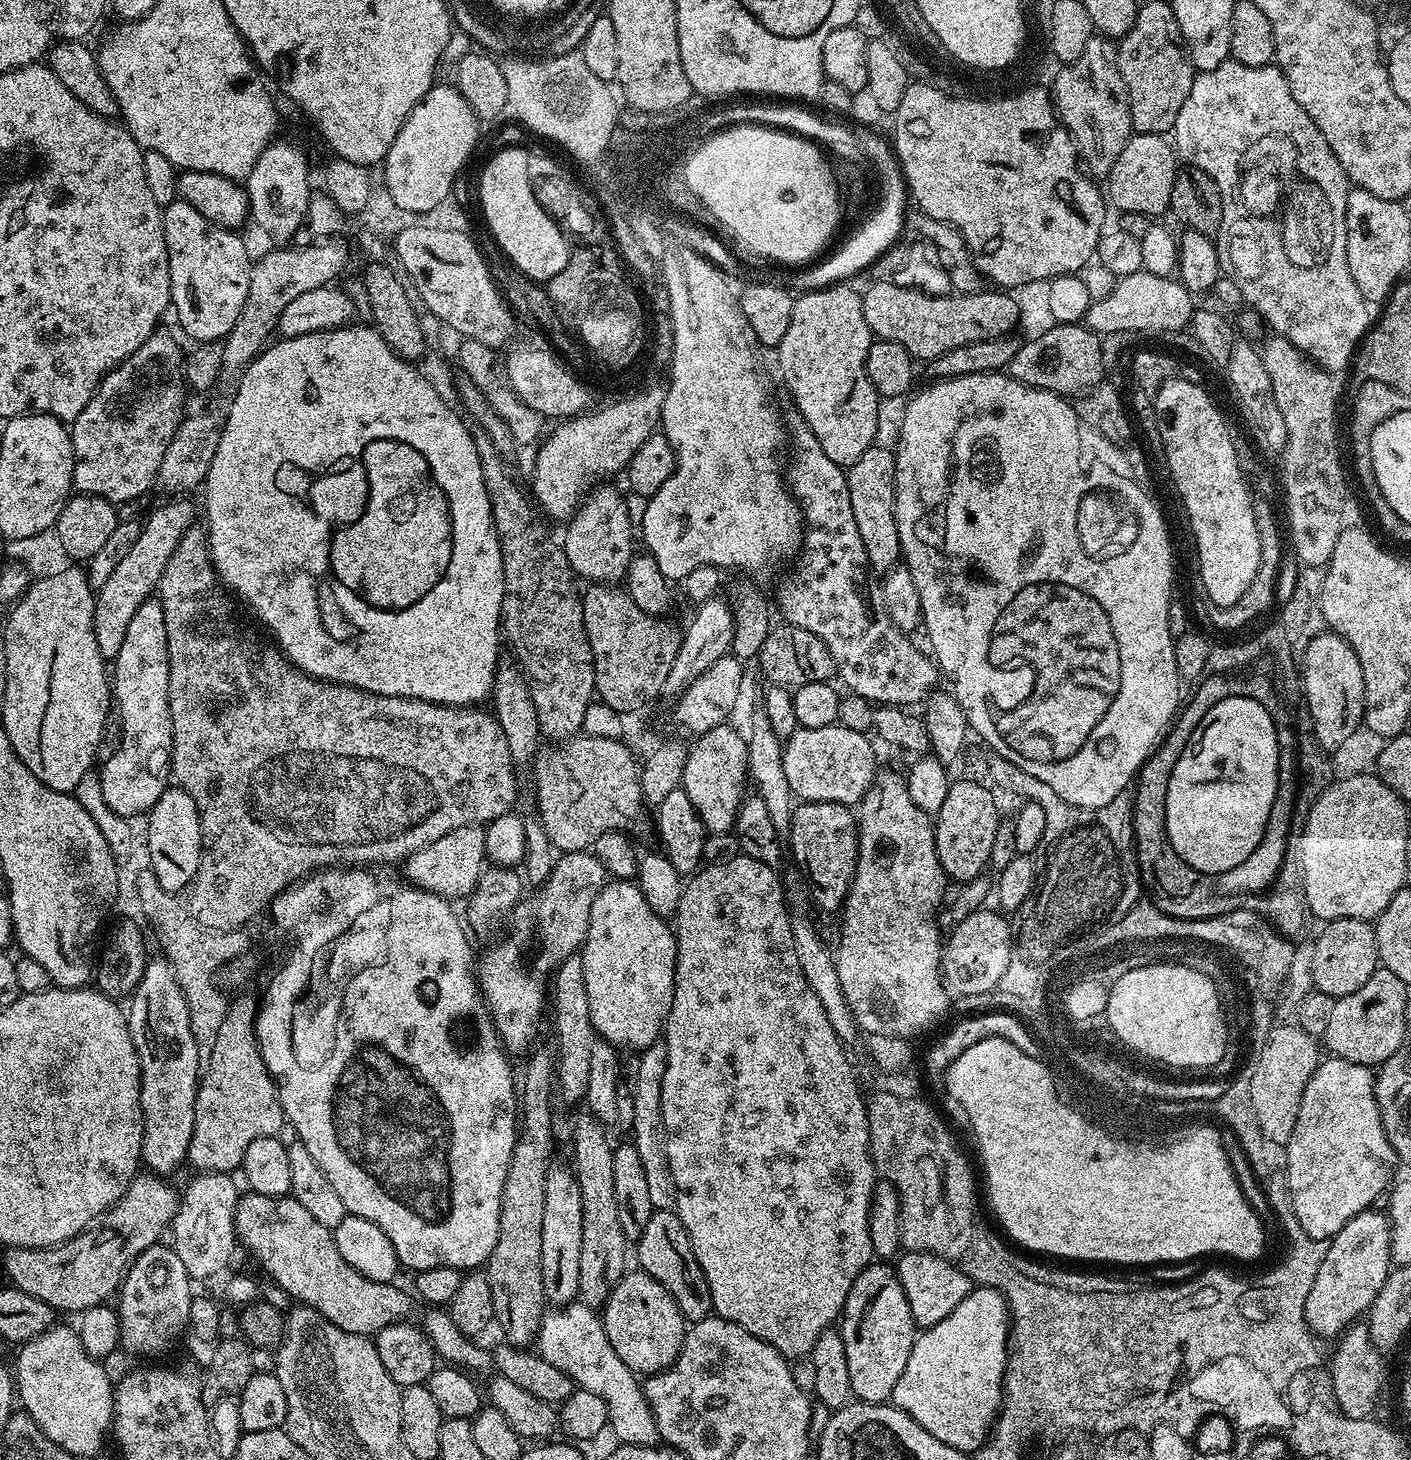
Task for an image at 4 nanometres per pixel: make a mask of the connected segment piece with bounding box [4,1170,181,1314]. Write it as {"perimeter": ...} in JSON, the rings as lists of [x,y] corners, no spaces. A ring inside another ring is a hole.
{"perimeter":[[[147,1170],[137,1171],[130,1182],[130,1186],[118,1198],[113,1208],[108,1209],[94,1224],[88,1225],[64,1244],[55,1244],[52,1248],[8,1248],[4,1256],[4,1270],[8,1274],[11,1287],[22,1290],[42,1302],[46,1302],[57,1313],[74,1312],[81,1314],[86,1309],[111,1301],[119,1293],[120,1284],[130,1270],[130,1266],[150,1246],[154,1246],[161,1239],[160,1236],[169,1231],[172,1219],[180,1205],[181,1193],[175,1192],[167,1184],[163,1175]]]}

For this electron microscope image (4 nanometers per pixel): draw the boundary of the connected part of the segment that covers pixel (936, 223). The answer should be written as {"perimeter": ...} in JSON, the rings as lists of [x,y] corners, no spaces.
{"perimeter":[[[919,210],[909,211],[904,220],[904,226],[900,232],[899,237],[885,251],[879,256],[878,259],[873,261],[866,270],[863,270],[853,276],[850,280],[853,287],[861,287],[863,284],[876,283],[882,281],[884,278],[888,278],[890,274],[896,274],[896,270],[900,270],[900,258],[904,260],[904,264],[910,264],[912,260],[912,246],[918,246],[918,244],[924,244],[928,246],[928,242],[931,242],[935,249],[936,260],[940,264],[941,273],[953,284],[957,293],[963,294],[965,292],[979,292],[982,288],[982,277],[978,269],[974,266],[972,261],[972,255],[968,253],[968,248],[964,245],[964,239],[961,238],[960,232],[957,228],[952,227],[951,224],[944,224],[941,220],[930,218],[925,216],[923,212]]]}

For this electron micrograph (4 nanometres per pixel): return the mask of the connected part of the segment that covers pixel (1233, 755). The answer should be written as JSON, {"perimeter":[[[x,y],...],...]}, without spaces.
{"perimeter":[[[1231,696],[1218,706],[1214,706],[1202,718],[1202,726],[1199,734],[1192,740],[1192,748],[1189,748],[1184,754],[1184,760],[1176,768],[1176,777],[1170,782],[1169,793],[1169,827],[1168,834],[1176,840],[1176,848],[1179,852],[1184,852],[1187,860],[1192,860],[1192,865],[1196,868],[1226,868],[1230,861],[1242,863],[1250,856],[1250,852],[1259,844],[1263,836],[1264,827],[1266,826],[1267,816],[1270,814],[1271,803],[1274,802],[1275,788],[1278,786],[1278,764],[1279,748],[1278,738],[1276,737],[1276,723],[1272,721],[1272,713],[1269,705],[1260,704],[1254,698],[1249,696]]]}

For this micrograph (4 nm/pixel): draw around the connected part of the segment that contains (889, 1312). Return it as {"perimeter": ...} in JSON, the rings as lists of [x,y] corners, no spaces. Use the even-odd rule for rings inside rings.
{"perimeter":[[[873,1262],[858,1274],[858,1278],[854,1278],[854,1286],[850,1286],[850,1294],[838,1321],[838,1331],[846,1346],[853,1397],[866,1404],[891,1401],[894,1386],[898,1386],[898,1378],[902,1378],[902,1370],[906,1370],[910,1350],[918,1335],[910,1314],[910,1302],[906,1302],[896,1269],[884,1264],[887,1263]]]}

